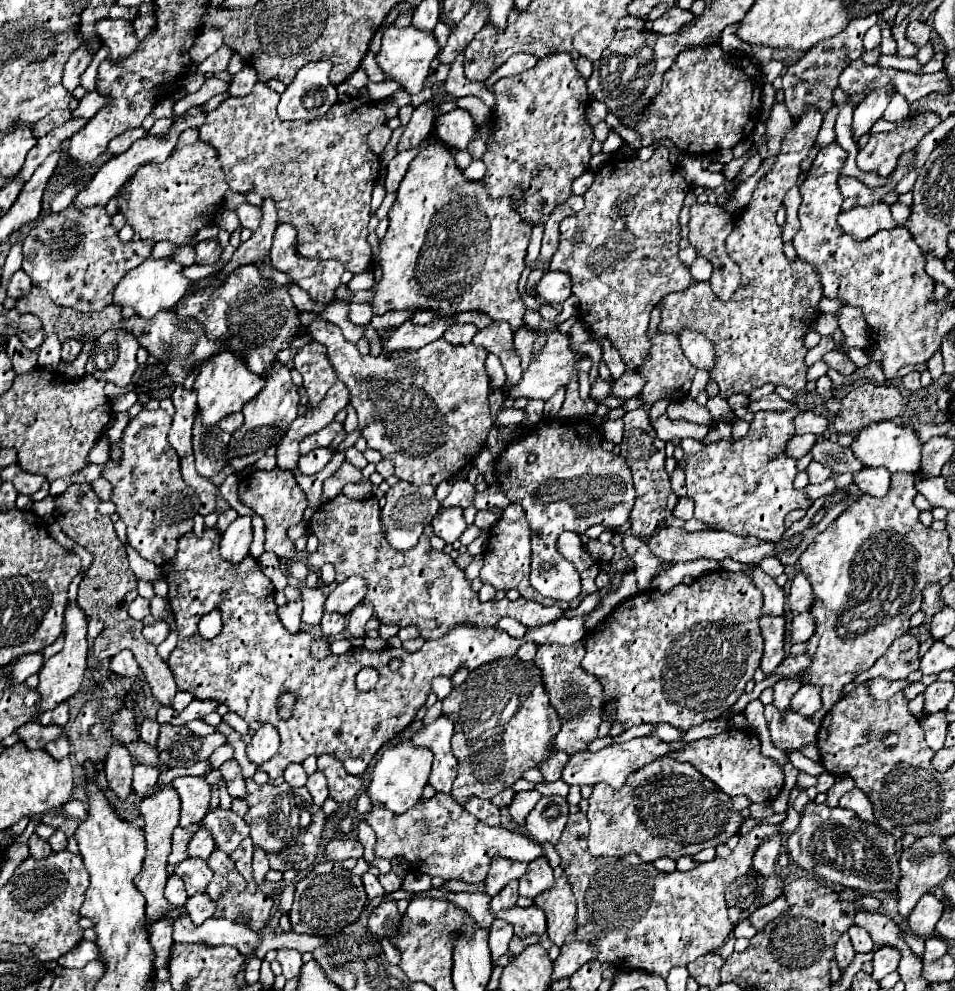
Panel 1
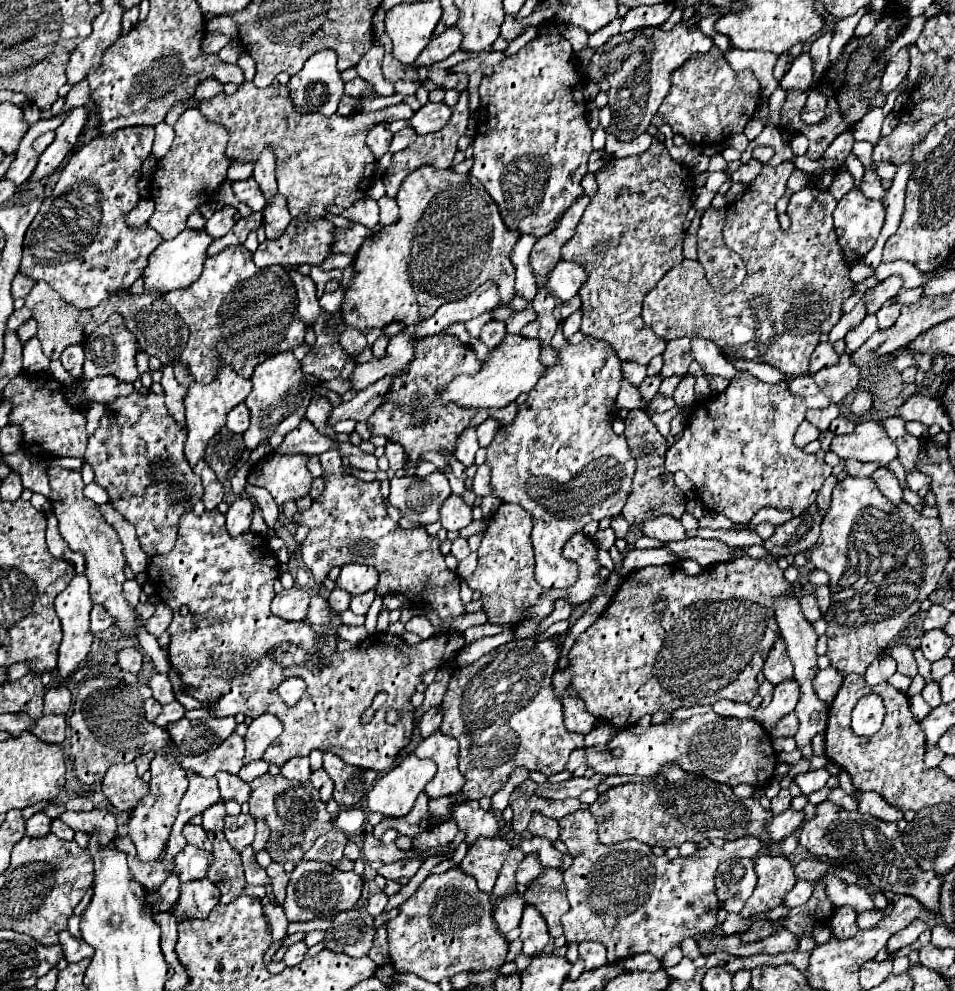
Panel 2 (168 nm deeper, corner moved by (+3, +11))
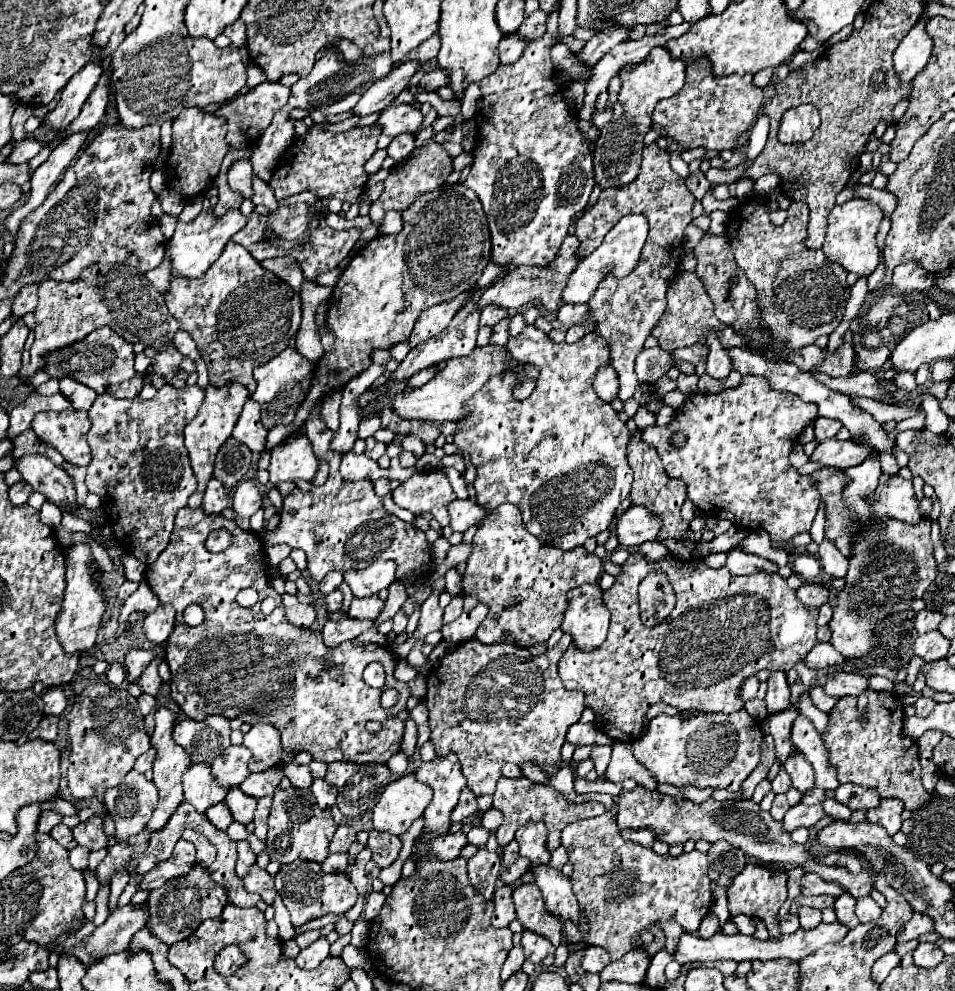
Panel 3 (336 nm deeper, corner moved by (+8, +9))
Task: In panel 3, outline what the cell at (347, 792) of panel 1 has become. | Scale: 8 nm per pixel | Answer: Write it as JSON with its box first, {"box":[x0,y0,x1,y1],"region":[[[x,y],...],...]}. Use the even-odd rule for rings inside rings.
{"box":[324,762,392,816],"region":[[[334,762],[328,764],[324,778],[338,788],[336,804],[340,812],[344,816],[360,816],[376,804],[392,772],[384,764]]]}

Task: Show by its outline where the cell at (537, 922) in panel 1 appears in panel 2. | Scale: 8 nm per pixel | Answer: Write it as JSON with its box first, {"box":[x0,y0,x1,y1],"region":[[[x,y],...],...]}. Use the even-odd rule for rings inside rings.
{"box":[521,906,549,956],"region":[[[527,906],[521,918],[521,940],[523,940],[523,954],[539,956],[545,946],[549,944],[549,932],[543,918],[537,914],[533,906]]]}

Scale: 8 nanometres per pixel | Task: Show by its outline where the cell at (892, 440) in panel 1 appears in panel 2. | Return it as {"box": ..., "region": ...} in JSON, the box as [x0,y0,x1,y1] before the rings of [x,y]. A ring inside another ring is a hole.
{"box":[831,420,897,466],"region":[[[863,420],[855,426],[851,434],[835,436],[831,440],[831,452],[835,452],[841,460],[859,460],[859,462],[877,462],[887,466],[897,458],[895,444],[877,422]]]}

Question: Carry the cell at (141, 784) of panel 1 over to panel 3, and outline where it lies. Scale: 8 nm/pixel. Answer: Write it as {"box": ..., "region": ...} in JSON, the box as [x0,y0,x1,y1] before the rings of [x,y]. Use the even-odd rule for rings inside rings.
{"box":[134,748,156,772],"region":[[[150,748],[146,754],[142,754],[142,756],[136,760],[134,770],[136,770],[136,772],[146,772],[146,770],[150,770],[150,768],[152,768],[152,760],[154,760],[154,754],[156,754],[154,748]]]}

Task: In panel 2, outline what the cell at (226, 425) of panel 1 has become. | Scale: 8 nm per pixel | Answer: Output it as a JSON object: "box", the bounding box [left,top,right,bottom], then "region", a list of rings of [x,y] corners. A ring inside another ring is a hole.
{"box":[227,404,249,434],"region":[[[239,404],[235,406],[229,414],[227,414],[227,428],[231,432],[237,432],[237,434],[243,434],[247,428],[249,428],[249,410],[245,404]]]}

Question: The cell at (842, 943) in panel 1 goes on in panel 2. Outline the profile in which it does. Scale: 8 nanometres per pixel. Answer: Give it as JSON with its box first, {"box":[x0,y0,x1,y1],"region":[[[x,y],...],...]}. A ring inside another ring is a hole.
{"box":[829,906,859,940],"region":[[[839,906],[839,908],[835,910],[831,922],[829,922],[831,932],[833,932],[837,938],[841,938],[841,940],[855,936],[857,930],[859,930],[857,924],[855,924],[855,918],[857,918],[857,912],[855,912],[851,906]]]}

